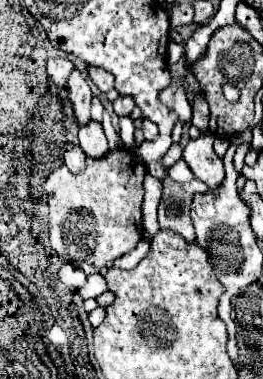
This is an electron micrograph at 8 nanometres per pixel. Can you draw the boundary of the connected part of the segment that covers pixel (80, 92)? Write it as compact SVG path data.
M73 69L69 83L67 83L67 89L69 89L69 99L73 103L73 109L75 109L75 119L79 125L85 125L91 119L89 107L91 107L93 95L91 95L91 89L89 89L85 75L79 69Z

